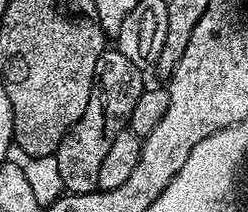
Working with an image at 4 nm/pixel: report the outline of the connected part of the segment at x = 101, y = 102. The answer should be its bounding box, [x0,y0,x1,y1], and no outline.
[55,50,147,196]

